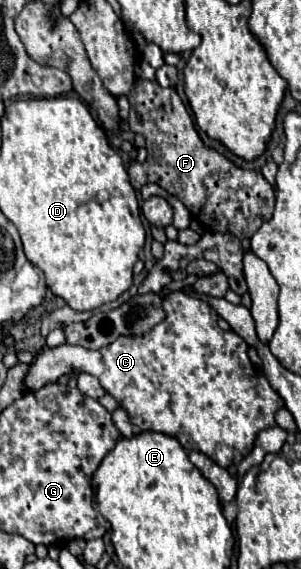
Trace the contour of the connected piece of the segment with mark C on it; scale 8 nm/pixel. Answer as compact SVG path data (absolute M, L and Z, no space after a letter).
M173 291L163 299L163 311L167 317L139 337L123 335L111 345L95 351L67 343L49 349L37 359L35 365L29 367L25 385L35 391L47 383L55 383L63 375L71 375L73 371L89 373L97 377L101 387L117 399L119 407L127 411L129 421L135 427L141 431L159 431L175 437L185 451L201 451L219 467L229 469L253 451L259 431L275 427L275 411L285 407L285 403L269 385L267 377L253 367L247 355L249 345L237 333L223 331L217 325L217 313L209 303L189 297L183 291Z

